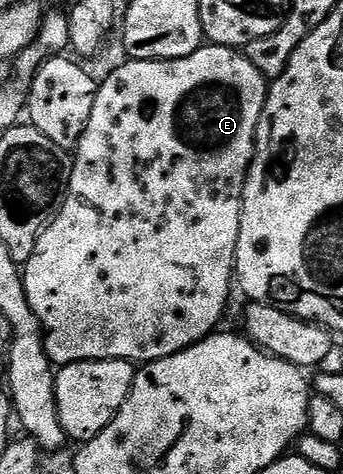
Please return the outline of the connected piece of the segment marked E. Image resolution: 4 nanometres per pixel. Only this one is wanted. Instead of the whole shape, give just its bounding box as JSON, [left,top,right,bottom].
[24,43,268,367]

